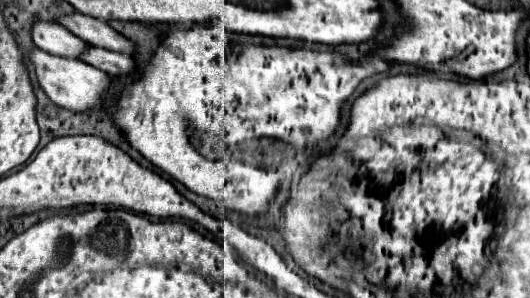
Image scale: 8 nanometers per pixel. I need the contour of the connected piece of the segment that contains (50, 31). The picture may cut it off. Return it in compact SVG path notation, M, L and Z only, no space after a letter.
M56 21L34 23L30 35L32 35L36 47L40 47L52 55L60 55L60 57L78 59L86 47L86 43L82 39L72 35L66 27L58 25Z

